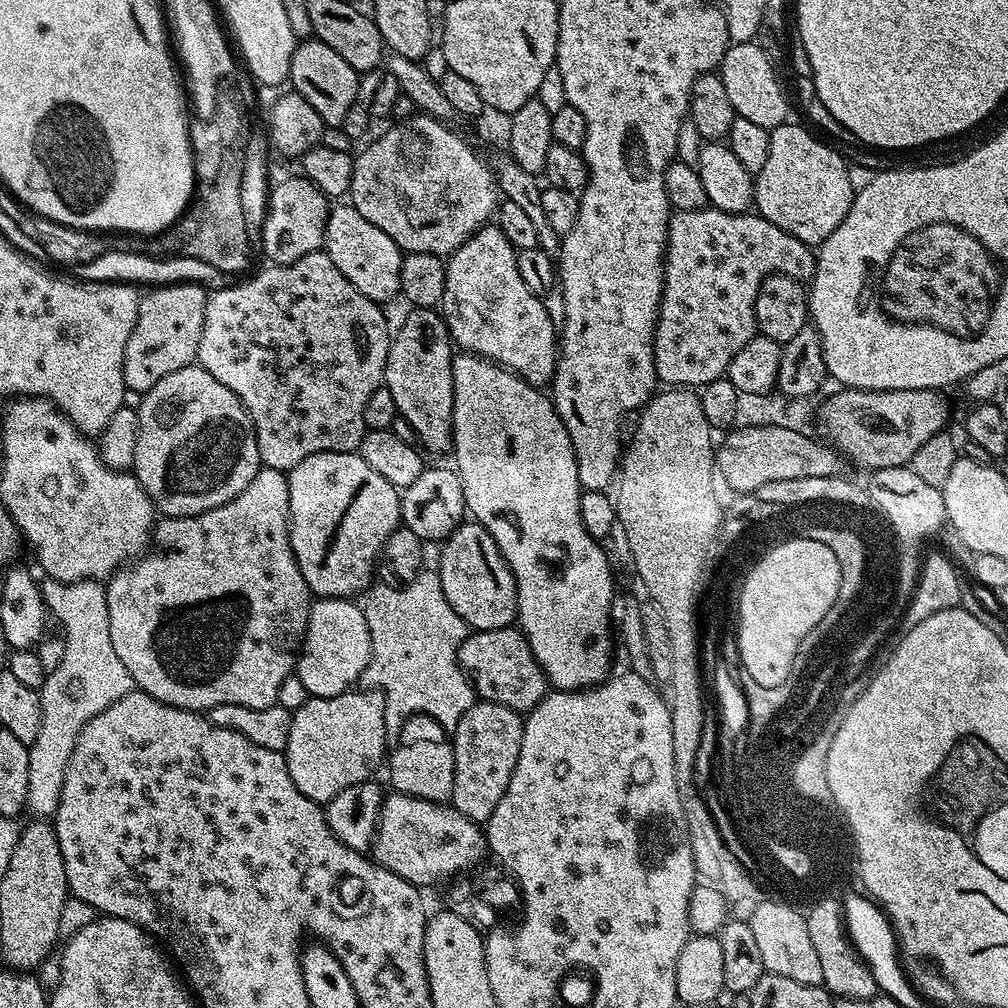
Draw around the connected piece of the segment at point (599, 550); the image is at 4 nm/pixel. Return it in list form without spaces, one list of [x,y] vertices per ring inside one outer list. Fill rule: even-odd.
[[[456,354],[452,358],[452,377],[454,378],[454,410],[452,411],[452,443],[456,461],[454,467],[460,475],[462,494],[464,495],[465,509],[470,513],[471,519],[480,524],[494,538],[498,550],[504,556],[509,570],[516,579],[516,615],[518,627],[528,640],[530,650],[536,661],[544,671],[553,689],[574,692],[585,688],[603,684],[609,679],[612,668],[612,634],[614,638],[614,612],[612,616],[612,595],[616,592],[616,584],[612,581],[612,568],[608,565],[608,556],[604,553],[605,545],[596,540],[586,530],[580,513],[580,479],[578,478],[578,462],[574,454],[574,446],[570,442],[570,434],[556,413],[556,406],[552,403],[551,395],[544,396],[537,385],[526,382],[521,376],[501,368],[494,360],[486,360],[482,356],[471,354]]]

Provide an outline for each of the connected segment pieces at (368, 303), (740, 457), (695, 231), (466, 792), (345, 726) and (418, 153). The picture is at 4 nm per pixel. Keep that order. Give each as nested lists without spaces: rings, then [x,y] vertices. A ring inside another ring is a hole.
[[[321,250],[311,252],[302,258],[298,258],[292,264],[277,264],[268,266],[265,272],[244,280],[241,284],[229,283],[227,288],[217,288],[205,299],[204,302],[204,325],[202,326],[202,338],[198,342],[198,354],[196,360],[200,367],[206,369],[226,390],[234,390],[234,394],[242,402],[242,406],[250,414],[252,425],[256,431],[258,442],[258,454],[263,467],[273,468],[285,474],[292,471],[298,462],[306,457],[319,452],[356,452],[360,447],[365,434],[364,419],[366,418],[366,402],[370,394],[378,390],[384,384],[384,371],[386,370],[386,358],[390,343],[390,328],[388,332],[388,320],[377,301],[366,298],[355,286],[348,281],[330,262],[328,253]]]
[[[778,425],[736,428],[729,431],[724,445],[719,445],[714,456],[718,476],[733,488],[732,492],[756,494],[767,483],[782,482],[786,479],[830,478],[845,475],[845,457],[827,443],[811,440],[808,432],[783,429]]]
[[[714,207],[676,212],[668,221],[668,249],[664,252],[664,293],[660,316],[652,336],[656,379],[664,386],[687,386],[696,390],[721,379],[730,362],[746,342],[757,335],[754,306],[758,290],[767,276],[789,276],[801,282],[811,281],[816,273],[813,245],[786,234],[766,217],[747,212],[723,212]]]
[[[480,700],[462,714],[458,726],[451,733],[454,782],[450,804],[475,824],[487,825],[494,814],[494,806],[502,802],[502,794],[506,794],[506,786],[510,786],[510,778],[522,750],[524,721],[525,717],[513,708]]]
[[[349,690],[322,698],[313,696],[292,713],[292,725],[290,726],[290,742],[283,750],[283,757],[288,761],[288,773],[290,778],[294,778],[294,786],[306,794],[306,798],[317,802],[327,802],[333,800],[346,786],[361,784],[364,780],[373,779],[376,767],[380,764],[380,759],[385,759],[384,739],[388,732],[384,729],[384,704],[386,697],[379,690]]]
[[[416,114],[411,117],[410,122],[400,122],[397,124],[400,125],[398,125],[397,128],[390,129],[389,132],[382,133],[360,157],[357,155],[355,159],[353,159],[350,203],[353,208],[358,210],[358,214],[362,214],[362,218],[366,218],[366,222],[374,222],[374,226],[378,226],[378,230],[386,230],[386,234],[390,234],[390,238],[394,238],[396,245],[405,253],[429,252],[435,256],[447,258],[451,256],[453,252],[459,250],[477,230],[485,227],[485,225],[493,219],[494,213],[497,211],[498,189],[493,165],[491,163],[488,165],[487,162],[472,149],[472,144],[466,137],[459,136],[456,132],[451,132],[451,127],[449,127],[447,123],[436,120],[434,117]]]

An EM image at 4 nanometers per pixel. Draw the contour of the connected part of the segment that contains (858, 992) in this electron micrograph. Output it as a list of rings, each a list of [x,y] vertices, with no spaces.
[[[825,898],[815,901],[811,906],[813,908],[806,912],[806,930],[810,930],[810,942],[822,966],[823,987],[836,998],[874,998],[878,995],[874,974],[848,936],[841,901]]]

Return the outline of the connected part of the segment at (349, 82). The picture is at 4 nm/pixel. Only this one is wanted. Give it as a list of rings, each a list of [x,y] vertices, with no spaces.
[[[315,38],[297,43],[290,62],[288,80],[294,91],[302,94],[302,98],[306,98],[306,102],[310,102],[310,106],[314,106],[314,110],[318,110],[325,125],[330,128],[338,128],[343,125],[346,110],[350,110],[356,103],[360,85],[360,76],[352,69],[350,62],[346,62],[346,58],[342,58],[342,54],[330,50],[330,46],[326,46],[326,42]]]

